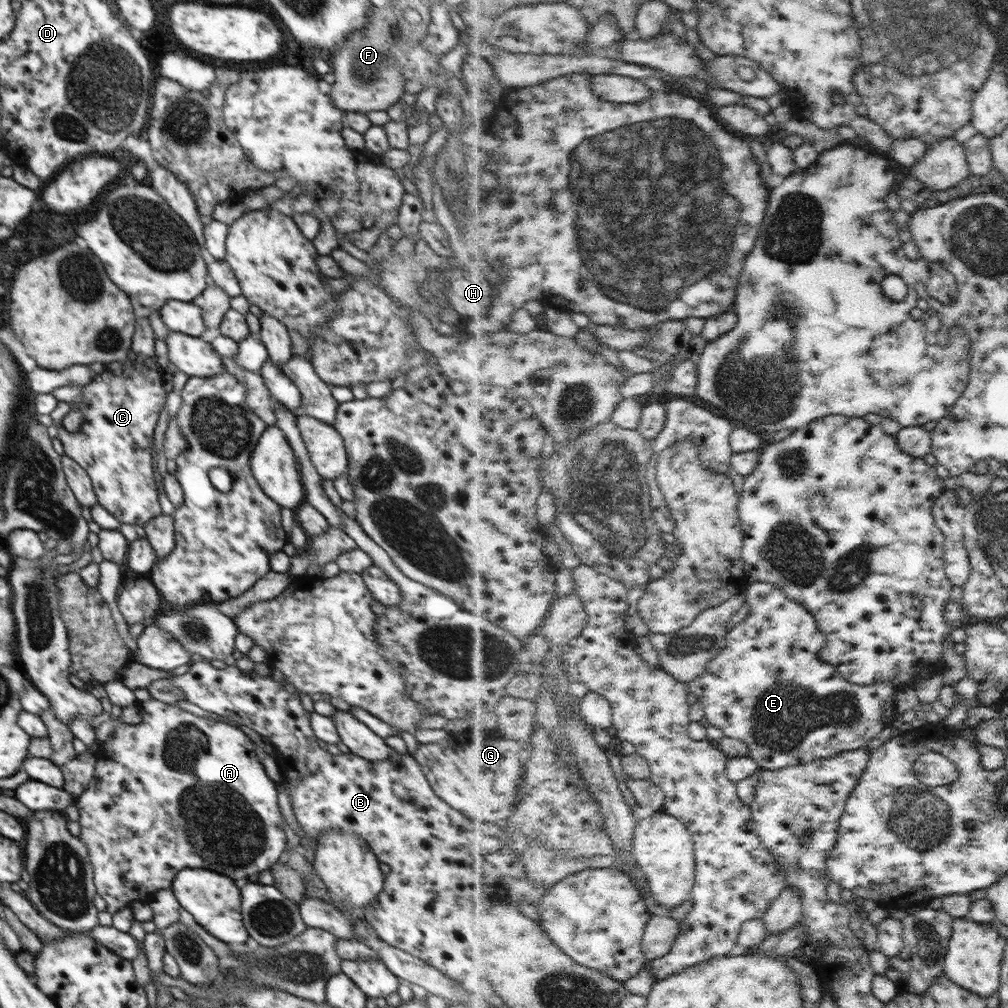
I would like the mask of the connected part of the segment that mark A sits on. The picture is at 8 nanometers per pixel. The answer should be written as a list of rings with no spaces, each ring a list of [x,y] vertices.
[[[152,698],[147,702],[136,704],[142,716],[142,723],[136,725],[121,725],[115,720],[114,733],[108,740],[102,742],[104,756],[97,760],[96,770],[88,783],[88,787],[79,797],[75,798],[80,815],[79,838],[87,846],[90,860],[93,866],[93,883],[97,893],[106,902],[106,912],[115,913],[124,908],[139,893],[157,893],[162,889],[170,889],[179,870],[183,868],[206,868],[214,870],[218,874],[224,874],[236,882],[236,870],[238,880],[246,880],[248,883],[258,882],[260,873],[268,871],[277,863],[279,857],[286,849],[286,836],[284,833],[284,816],[278,806],[278,790],[275,783],[265,772],[255,752],[255,744],[242,730],[228,723],[216,722],[211,718],[200,718],[177,707],[176,704],[164,704]]]

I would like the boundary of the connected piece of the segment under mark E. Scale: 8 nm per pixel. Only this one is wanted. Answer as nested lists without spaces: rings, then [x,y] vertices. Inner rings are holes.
[[[756,582],[756,584],[751,584],[748,592],[748,600],[750,600],[751,604],[748,618],[728,633],[726,649],[722,649],[720,654],[710,661],[708,671],[704,672],[704,675],[696,679],[696,681],[692,681],[692,683],[688,684],[691,692],[698,697],[698,704],[705,707],[707,713],[706,718],[710,724],[718,729],[722,729],[725,736],[740,738],[744,740],[744,742],[747,742],[752,758],[755,758],[755,760],[759,762],[760,767],[774,770],[815,762],[820,758],[835,758],[842,752],[859,750],[860,748],[871,746],[871,742],[874,738],[878,738],[886,728],[894,725],[894,722],[900,716],[896,699],[901,691],[897,688],[897,685],[893,684],[894,680],[884,680],[884,683],[877,683],[873,686],[863,686],[848,680],[836,666],[832,666],[830,661],[826,662],[826,660],[820,656],[823,652],[822,648],[828,644],[828,636],[820,630],[819,620],[812,614],[811,609],[803,605],[800,601],[792,600],[792,597],[789,597],[783,588],[771,582]]]

